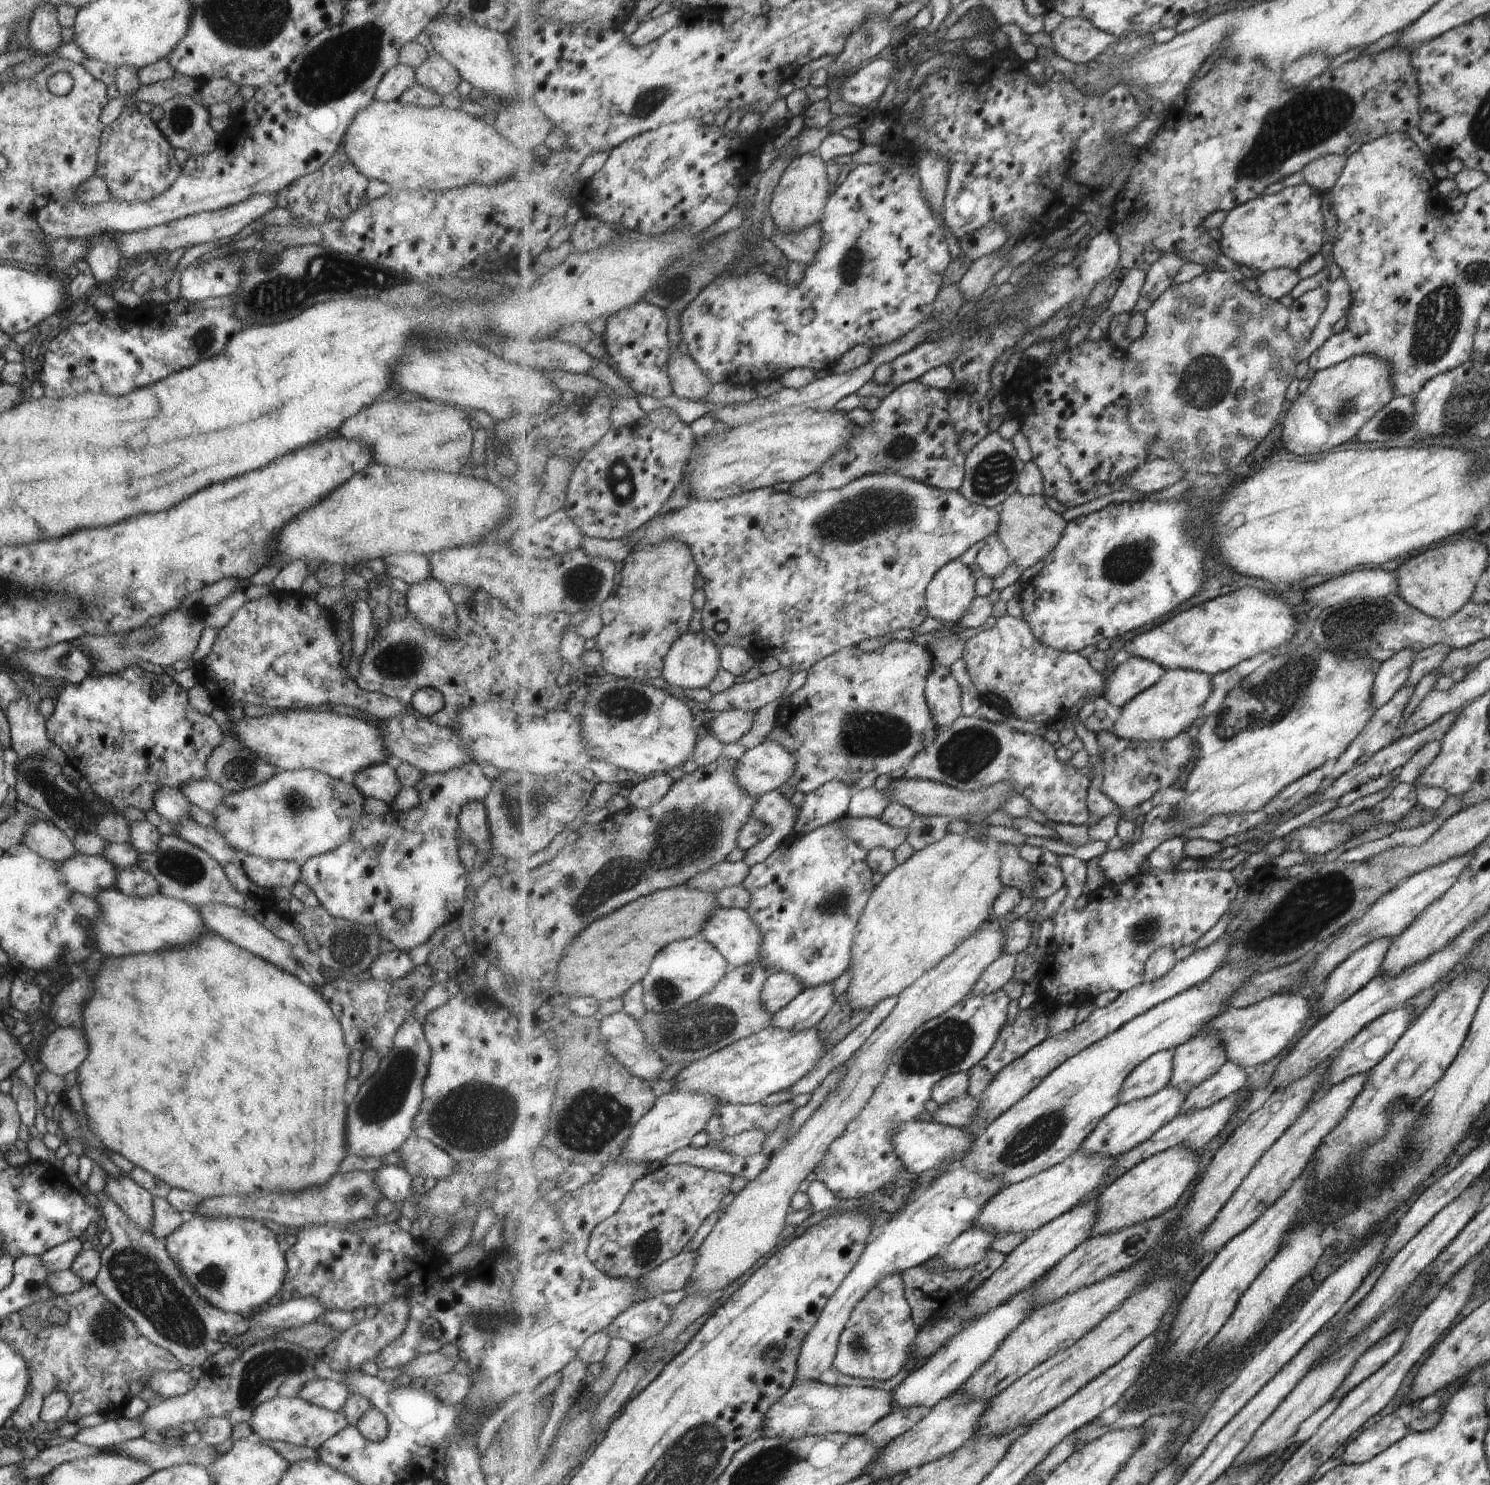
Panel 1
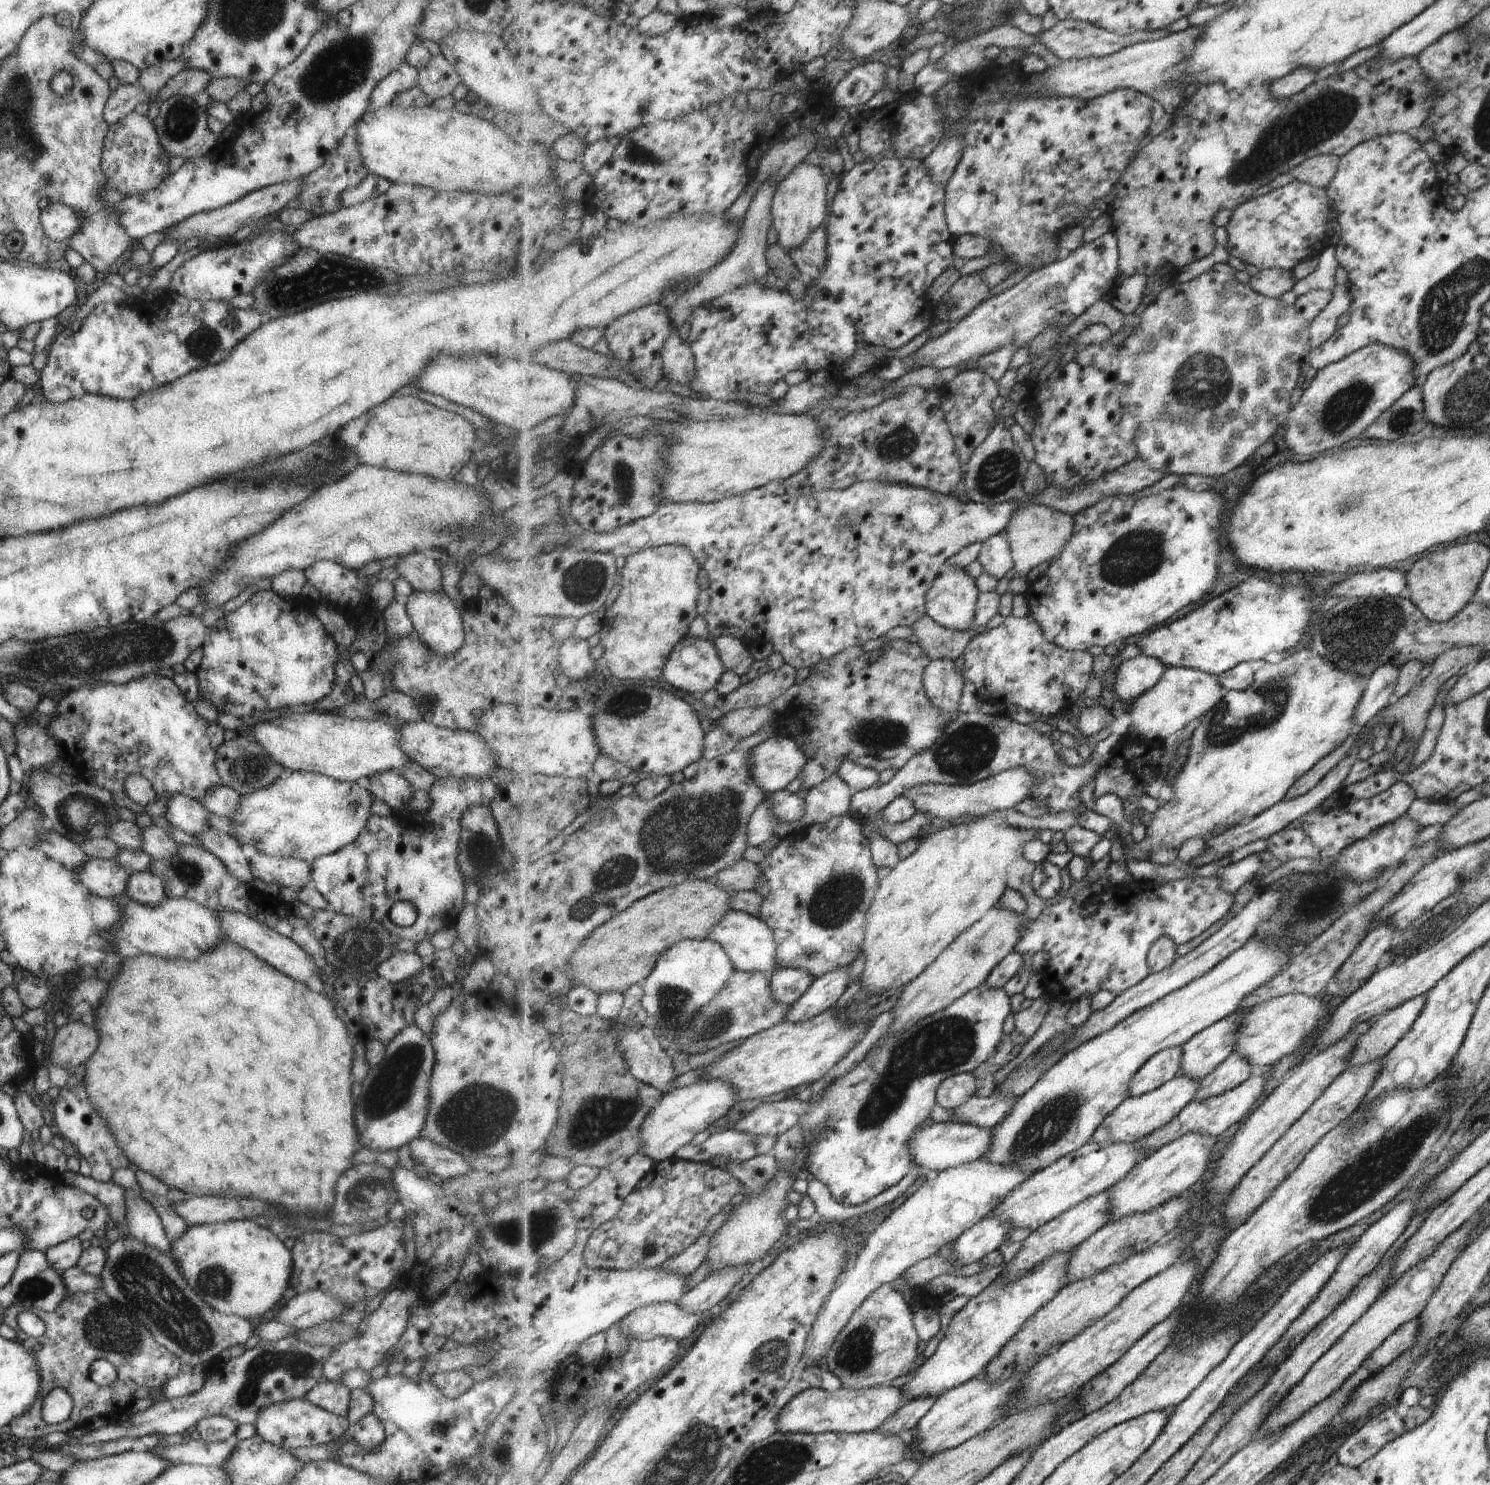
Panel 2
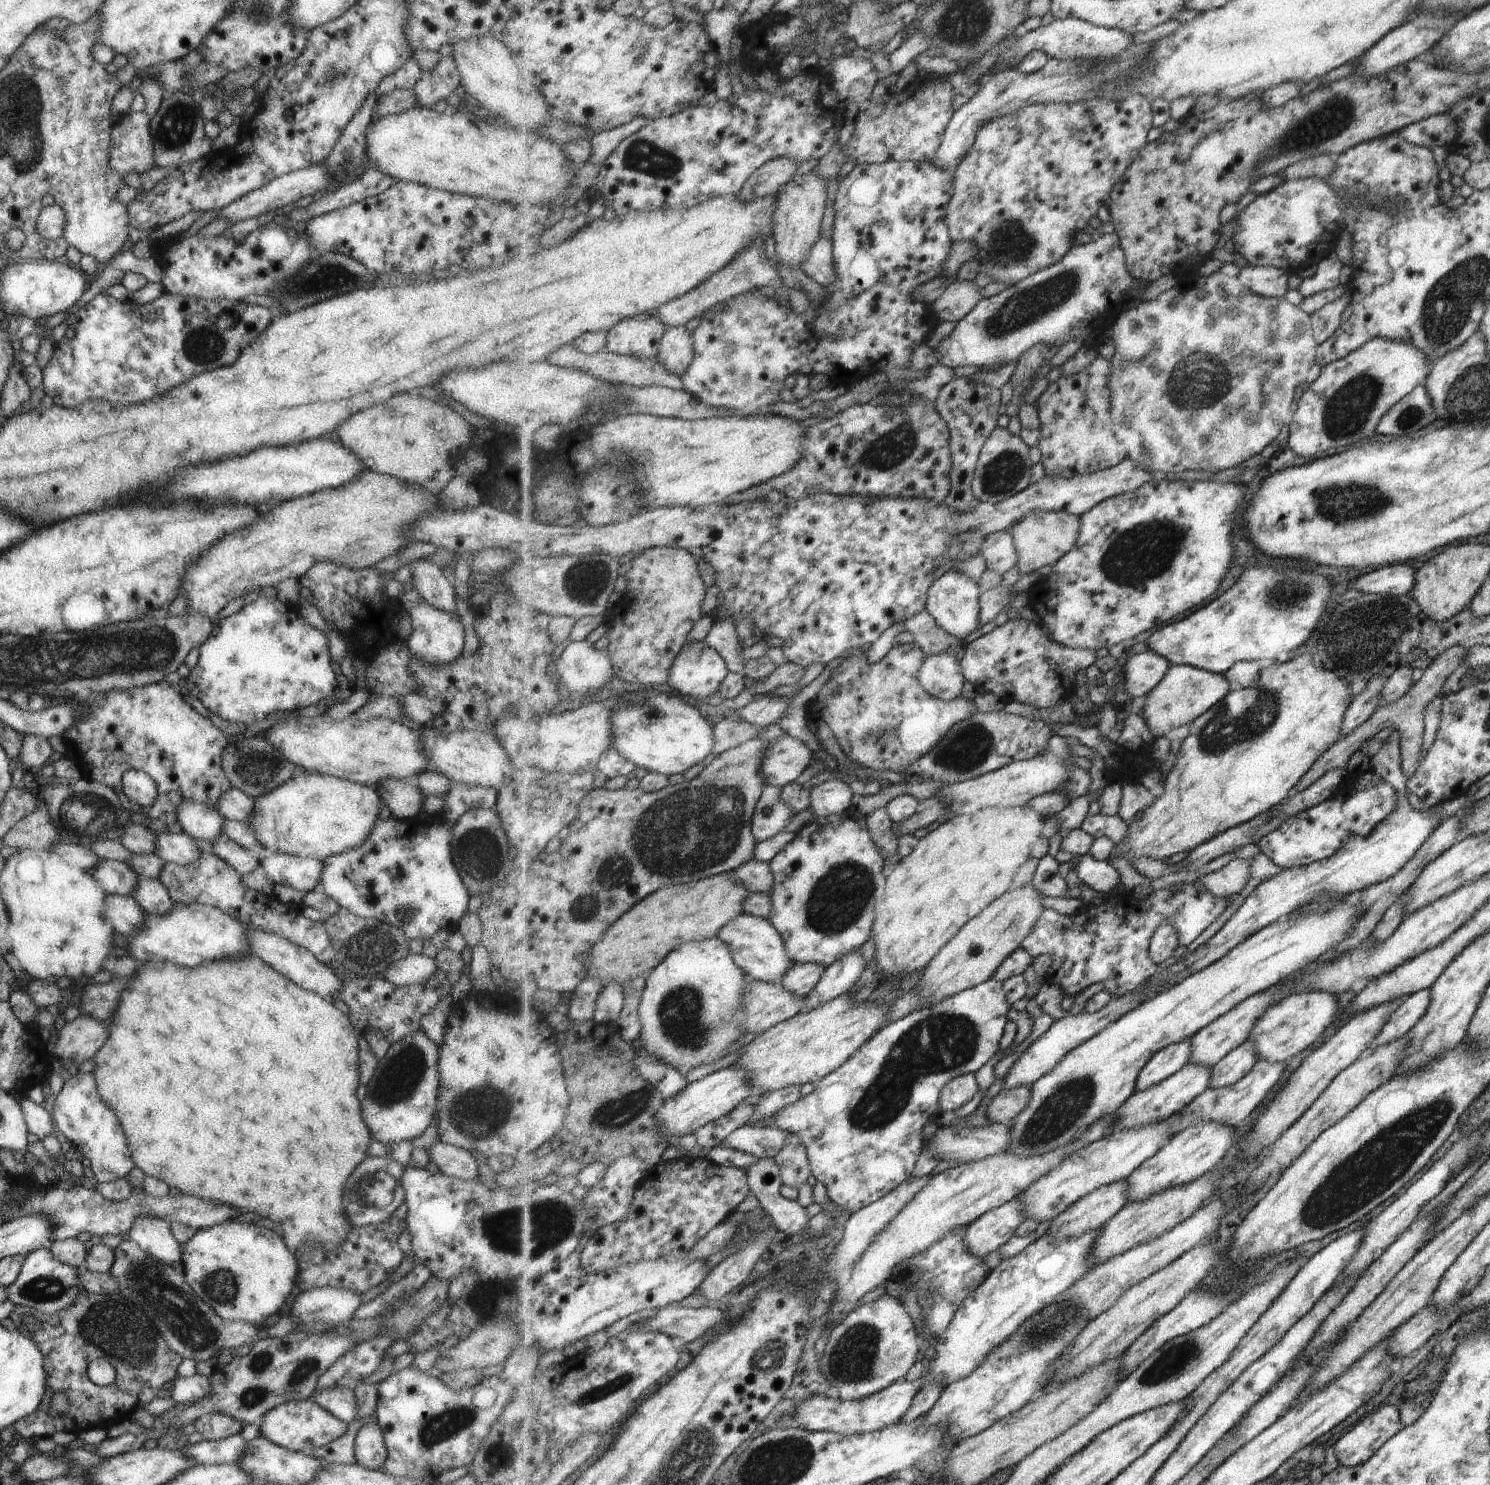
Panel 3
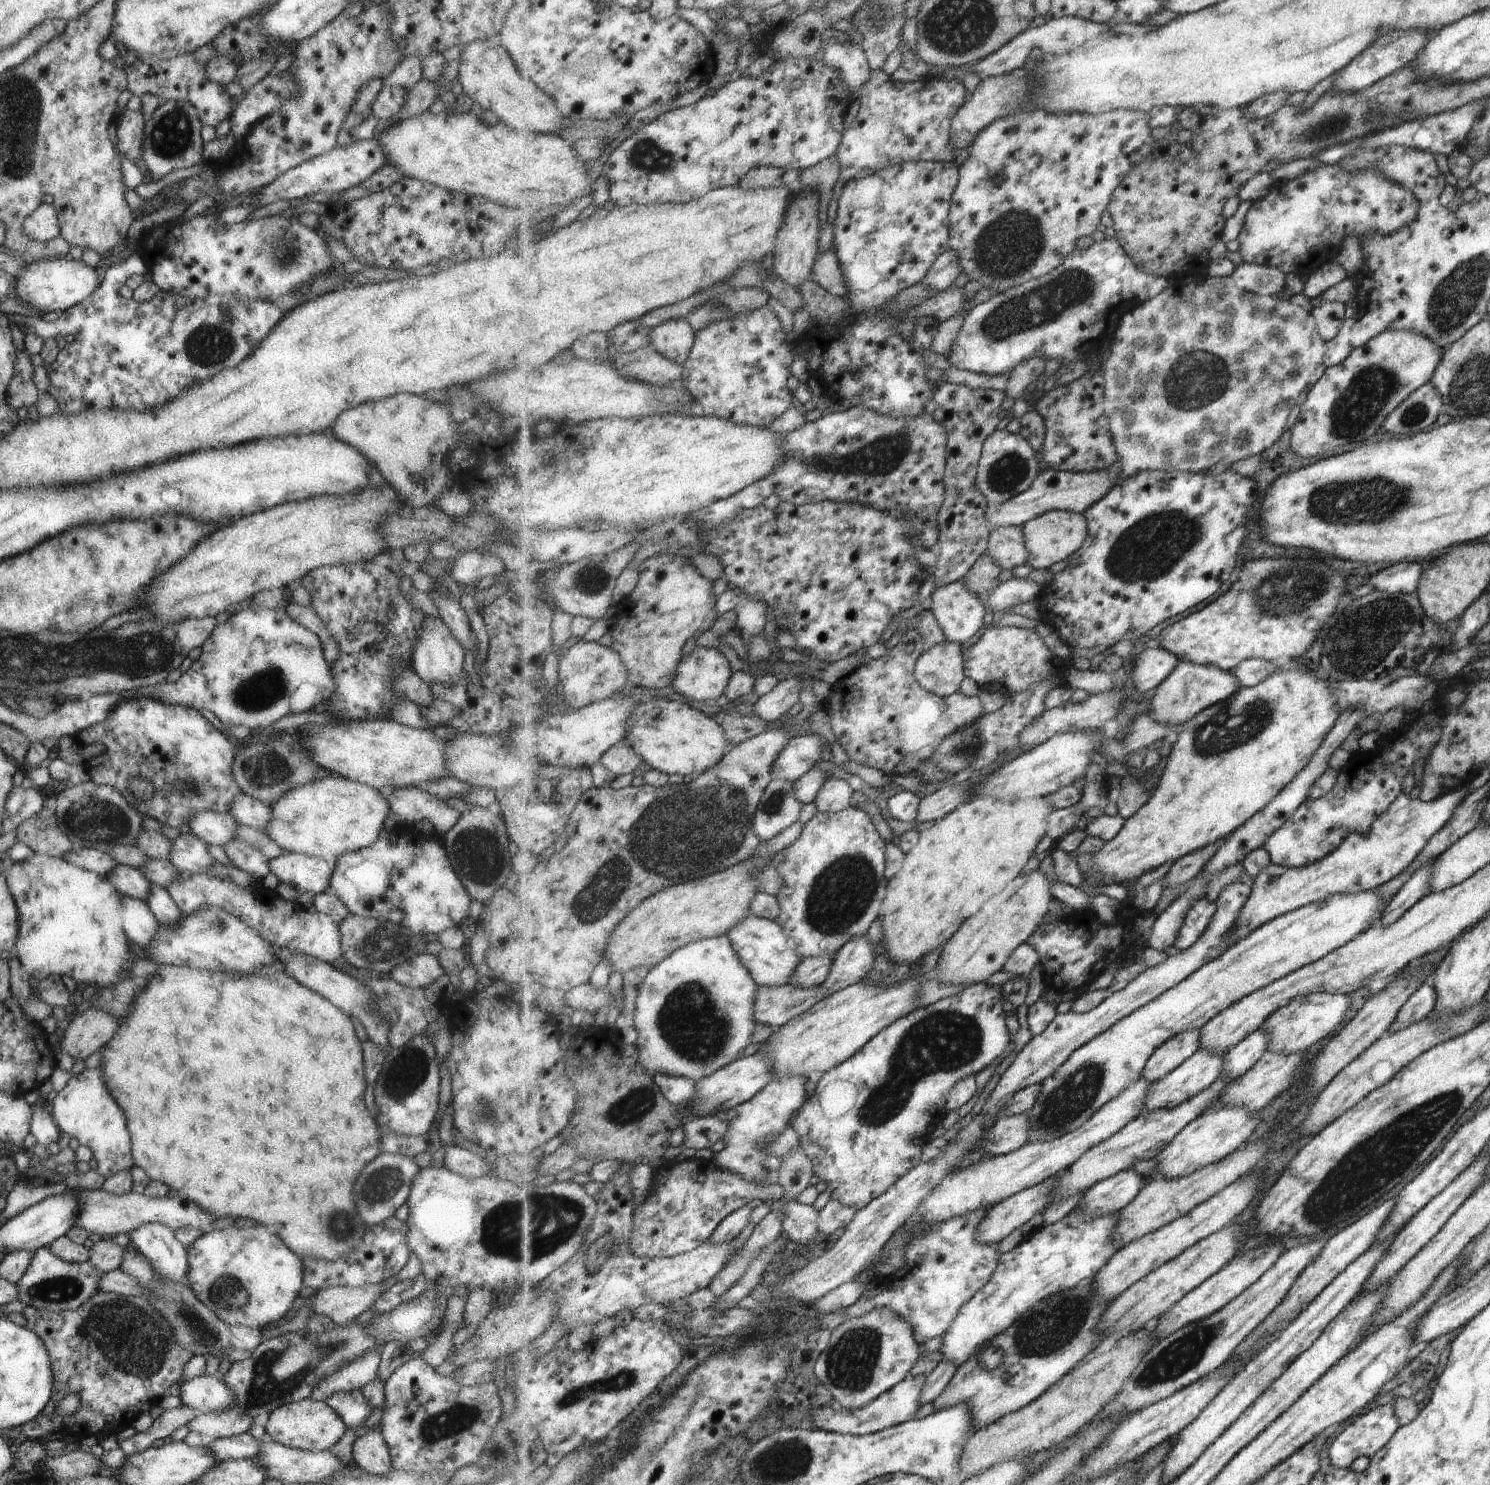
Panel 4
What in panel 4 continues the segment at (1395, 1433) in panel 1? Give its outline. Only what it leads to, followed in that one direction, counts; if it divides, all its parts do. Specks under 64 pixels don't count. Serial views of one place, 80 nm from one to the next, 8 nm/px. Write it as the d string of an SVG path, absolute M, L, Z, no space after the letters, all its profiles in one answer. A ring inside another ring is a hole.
M1378 1405L1359 1415L1327 1448L1329 1464L1338 1469L1349 1469L1355 1458L1371 1458L1400 1427L1392 1405Z

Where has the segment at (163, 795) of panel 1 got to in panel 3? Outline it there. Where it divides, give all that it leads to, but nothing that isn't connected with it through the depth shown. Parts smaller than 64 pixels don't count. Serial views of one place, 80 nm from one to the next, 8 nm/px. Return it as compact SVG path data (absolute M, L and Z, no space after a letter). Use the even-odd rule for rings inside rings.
M182 800L175 811L176 822L196 840L212 840L221 833L221 825L225 820L213 807L201 803Z

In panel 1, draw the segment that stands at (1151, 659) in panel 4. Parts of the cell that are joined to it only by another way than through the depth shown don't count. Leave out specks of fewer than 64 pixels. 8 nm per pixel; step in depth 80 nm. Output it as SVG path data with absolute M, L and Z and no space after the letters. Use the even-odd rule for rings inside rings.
M1131 656L1121 663L1105 681L1105 699L1122 707L1138 694L1155 686L1168 670L1152 660Z

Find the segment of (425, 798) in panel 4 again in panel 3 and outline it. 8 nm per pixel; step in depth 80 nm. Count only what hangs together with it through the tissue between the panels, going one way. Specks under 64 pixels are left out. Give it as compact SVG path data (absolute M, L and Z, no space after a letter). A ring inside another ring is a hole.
M387 777L378 782L376 789L395 819L415 817L421 811L421 800L425 795L407 779Z

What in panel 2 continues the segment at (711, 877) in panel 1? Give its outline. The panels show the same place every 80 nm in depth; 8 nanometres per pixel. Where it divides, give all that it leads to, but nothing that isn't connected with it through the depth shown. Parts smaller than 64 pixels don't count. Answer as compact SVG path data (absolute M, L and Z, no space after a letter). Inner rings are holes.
M743 859L721 870L713 878L707 880L712 880L721 890L731 893L733 891L754 890L754 884L759 875L758 864L751 859Z

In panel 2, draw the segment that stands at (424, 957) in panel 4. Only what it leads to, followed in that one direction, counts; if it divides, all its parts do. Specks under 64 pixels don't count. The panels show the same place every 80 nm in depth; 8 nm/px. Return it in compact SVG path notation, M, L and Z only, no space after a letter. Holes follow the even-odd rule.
M395 951L383 962L380 962L374 970L374 975L384 981L396 983L410 976L416 975L424 966L426 959L421 959L416 953Z

